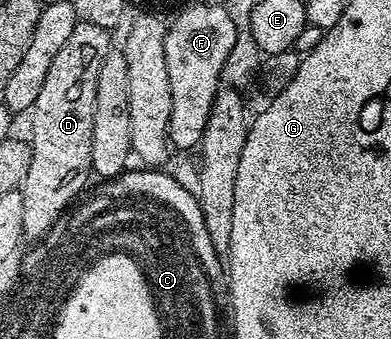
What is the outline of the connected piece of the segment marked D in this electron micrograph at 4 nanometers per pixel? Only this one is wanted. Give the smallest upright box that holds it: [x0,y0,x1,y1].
[18,20,114,237]

